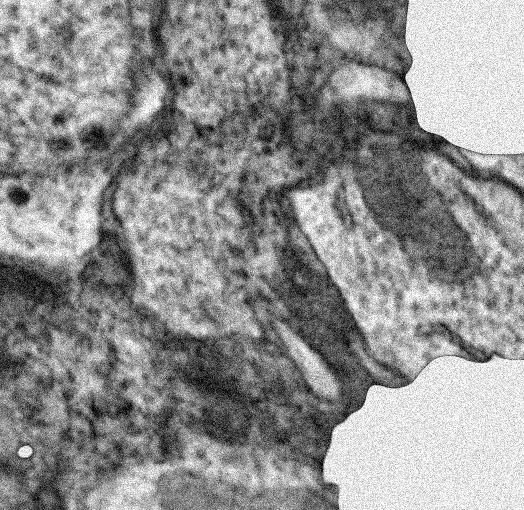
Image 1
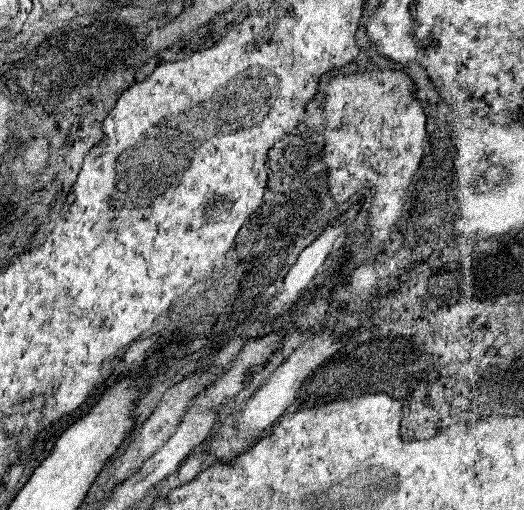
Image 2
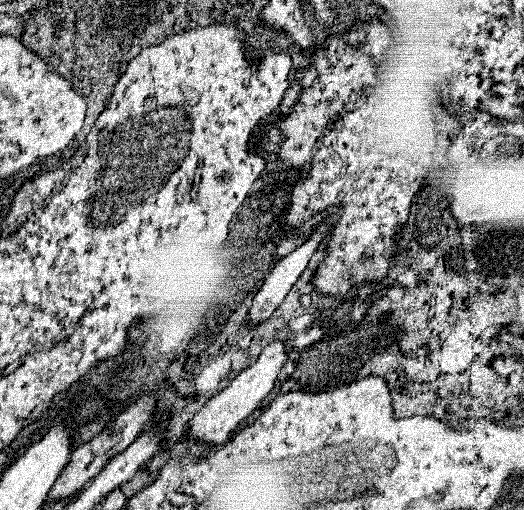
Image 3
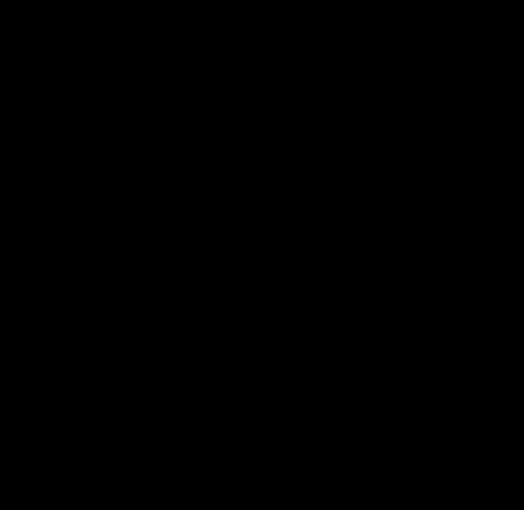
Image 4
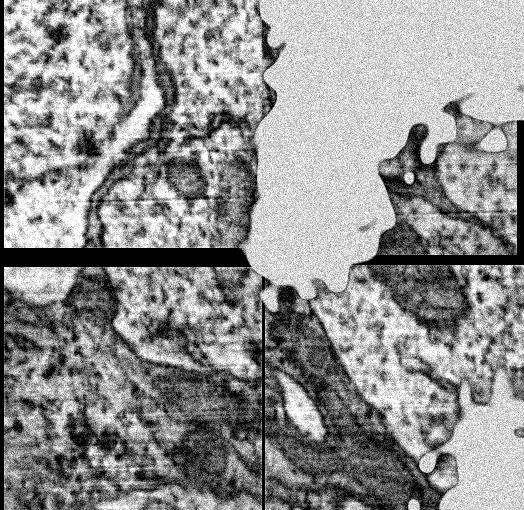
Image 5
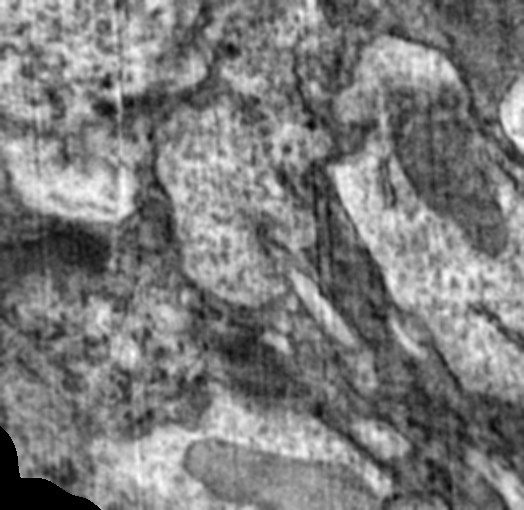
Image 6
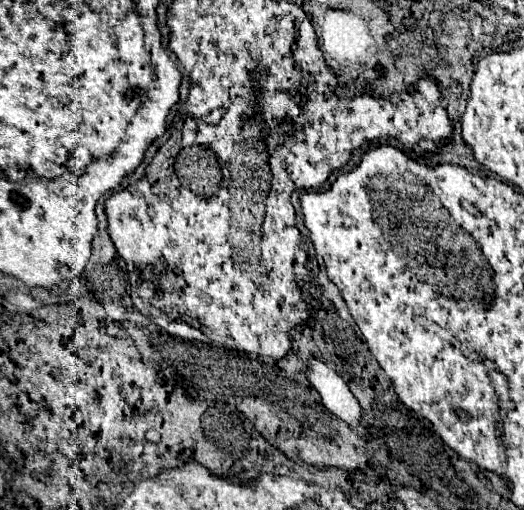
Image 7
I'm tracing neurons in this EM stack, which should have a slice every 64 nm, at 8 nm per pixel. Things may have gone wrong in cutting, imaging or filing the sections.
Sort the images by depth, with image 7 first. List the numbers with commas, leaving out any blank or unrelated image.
7, 5, 1, 6, 3, 2

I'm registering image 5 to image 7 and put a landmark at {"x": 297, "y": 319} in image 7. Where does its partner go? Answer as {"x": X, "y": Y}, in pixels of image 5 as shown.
{"x": 278, "y": 349}

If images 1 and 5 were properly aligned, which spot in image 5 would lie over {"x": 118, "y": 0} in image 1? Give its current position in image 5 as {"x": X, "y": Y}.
{"x": 113, "y": 6}

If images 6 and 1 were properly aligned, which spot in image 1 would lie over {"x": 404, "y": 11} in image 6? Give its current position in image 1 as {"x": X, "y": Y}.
{"x": 355, "y": 34}

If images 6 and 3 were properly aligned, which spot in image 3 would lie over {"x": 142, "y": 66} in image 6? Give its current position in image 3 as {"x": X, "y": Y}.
{"x": 445, "y": 66}

